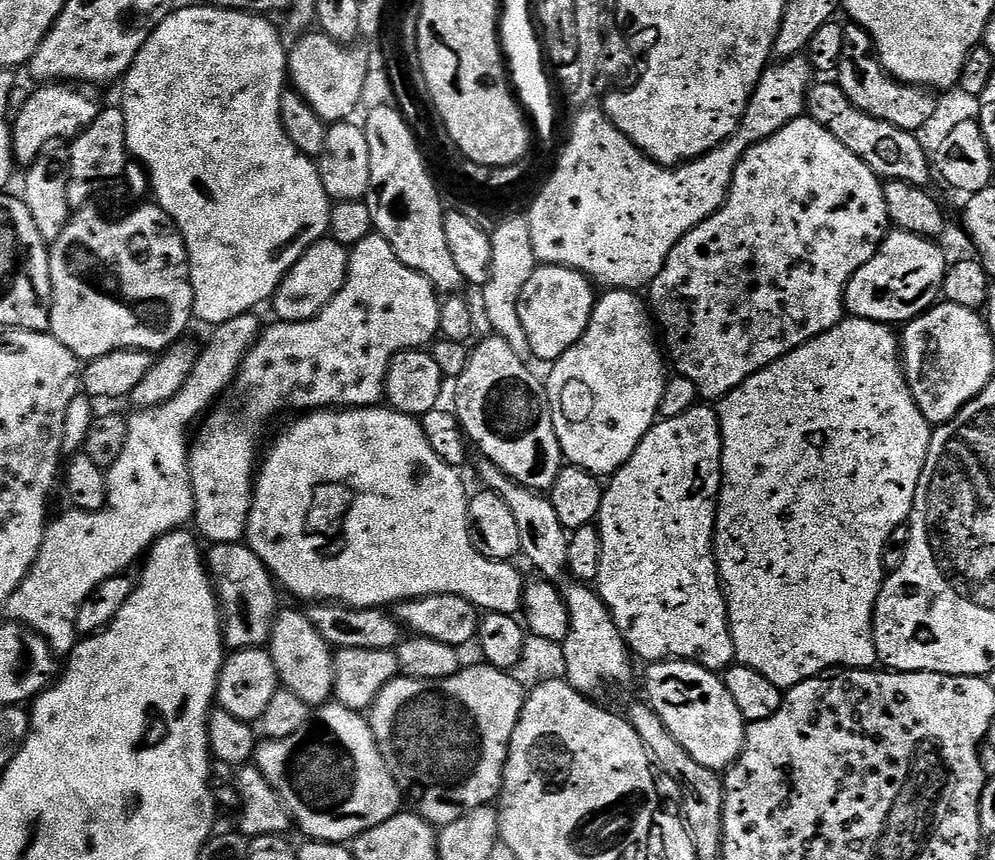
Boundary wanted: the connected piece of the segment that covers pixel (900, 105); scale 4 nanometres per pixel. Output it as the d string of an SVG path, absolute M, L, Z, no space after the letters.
M845 23L844 37L846 46L842 46L842 62L834 73L842 94L846 94L846 98L850 98L850 102L854 102L854 106L858 106L864 115L890 122L890 126L898 126L898 130L918 132L933 117L937 97L927 88L904 84L892 77L880 65L872 36L861 24Z

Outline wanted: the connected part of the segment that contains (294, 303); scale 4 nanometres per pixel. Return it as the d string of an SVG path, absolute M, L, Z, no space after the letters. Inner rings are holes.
M331 238L311 244L302 254L302 258L294 262L294 266L288 271L286 278L278 286L276 295L270 301L270 308L276 311L275 319L293 324L317 316L334 298L334 294L342 290L346 282L348 253L349 249L345 245Z

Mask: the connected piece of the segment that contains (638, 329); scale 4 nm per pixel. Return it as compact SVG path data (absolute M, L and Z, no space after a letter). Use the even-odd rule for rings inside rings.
M608 290L597 299L596 309L592 312L584 336L574 346L570 346L566 354L555 360L547 386L554 430L558 434L565 461L573 468L581 468L601 478L611 477L632 457L660 415L666 383L666 360L662 355L657 325L645 301L643 304L636 296L639 295L632 290Z

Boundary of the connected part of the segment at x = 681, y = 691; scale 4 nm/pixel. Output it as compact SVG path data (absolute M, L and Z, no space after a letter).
M662 660L647 665L644 688L648 691L647 703L666 722L666 730L678 738L682 750L712 772L723 773L732 767L744 748L746 722L738 714L730 690L726 690L723 679L709 668L691 664L689 660Z

